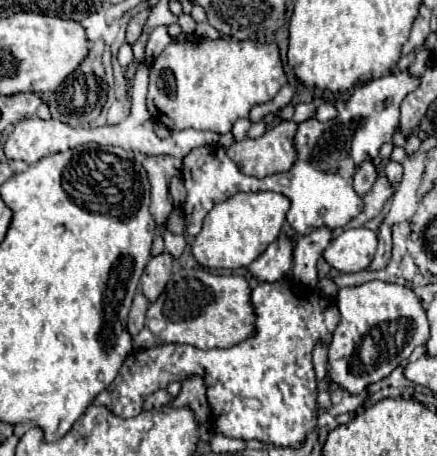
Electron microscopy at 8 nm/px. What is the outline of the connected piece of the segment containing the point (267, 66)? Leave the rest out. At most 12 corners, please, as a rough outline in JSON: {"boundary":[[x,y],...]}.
{"boundary":[[171,42],[147,108],[227,134],[287,74],[277,44]]}

